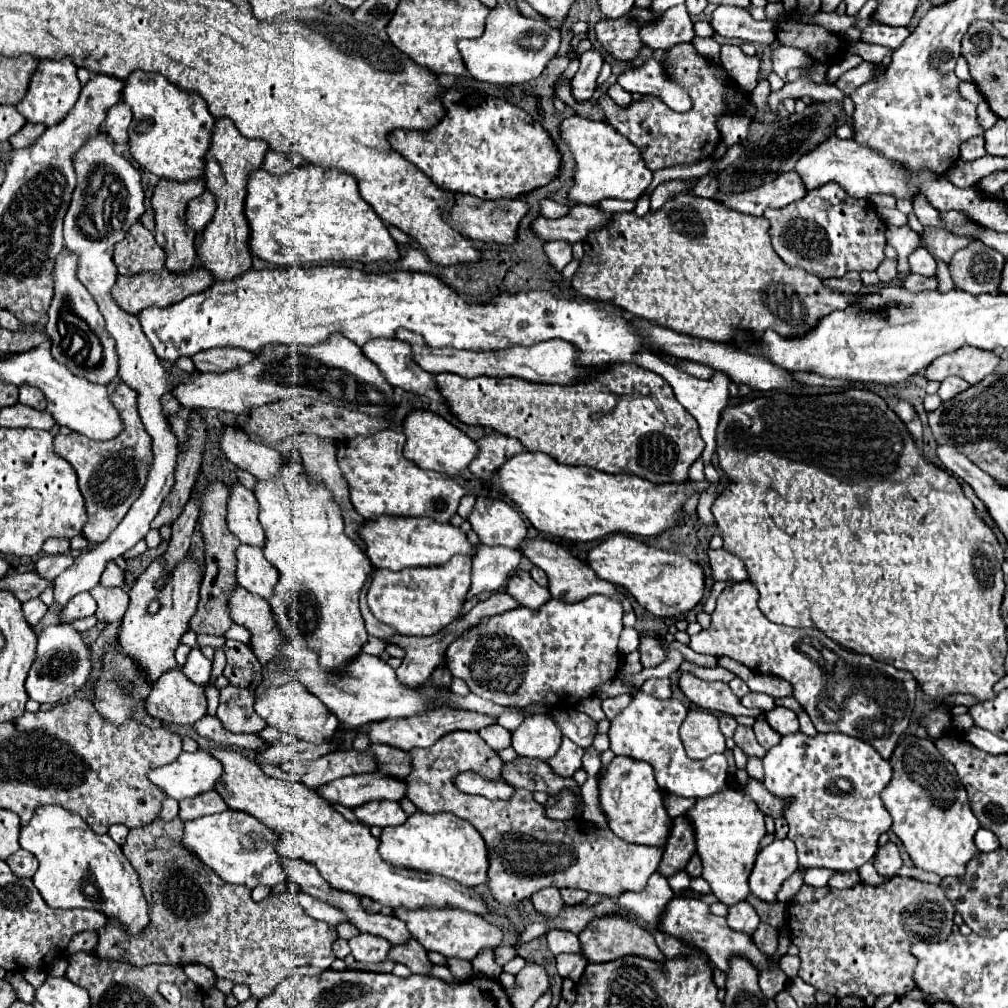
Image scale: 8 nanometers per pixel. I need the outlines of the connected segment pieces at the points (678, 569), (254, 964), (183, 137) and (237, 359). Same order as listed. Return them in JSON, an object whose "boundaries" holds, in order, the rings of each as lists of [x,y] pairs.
{"boundaries":[[[[612,534],[592,548],[588,554],[588,564],[602,580],[626,588],[642,608],[660,618],[690,612],[694,606],[698,606],[706,588],[704,570],[698,562],[692,562],[682,554],[646,546],[626,534]]],[[[174,818],[172,822],[154,820],[148,826],[132,828],[122,852],[132,868],[138,872],[142,892],[148,900],[150,926],[138,936],[126,934],[126,928],[112,918],[102,930],[98,930],[98,944],[92,954],[98,954],[102,960],[122,960],[132,966],[146,964],[202,964],[210,968],[218,978],[228,978],[232,982],[246,984],[254,998],[264,998],[288,976],[306,974],[316,976],[322,970],[328,970],[336,960],[332,944],[338,940],[338,934],[324,922],[310,918],[292,892],[270,894],[262,902],[254,902],[246,886],[234,886],[222,882],[210,868],[206,868],[198,858],[186,852],[180,844],[182,820]]],[[[138,70],[128,76],[122,100],[132,108],[128,138],[130,154],[142,168],[162,180],[186,182],[204,176],[204,156],[210,148],[216,120],[206,110],[206,102],[198,94],[170,86],[162,74],[146,74]]],[[[212,348],[202,350],[192,356],[194,368],[198,372],[226,372],[236,366],[244,366],[254,358],[252,352],[240,348]]]]}

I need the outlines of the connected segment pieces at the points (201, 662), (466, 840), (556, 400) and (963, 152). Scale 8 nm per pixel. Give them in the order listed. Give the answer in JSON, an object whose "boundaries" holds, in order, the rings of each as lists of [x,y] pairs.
{"boundaries":[[[[194,648],[188,654],[188,660],[182,666],[182,672],[186,674],[186,678],[190,682],[194,682],[198,686],[204,686],[208,682],[208,678],[210,678],[210,666],[212,666],[212,662],[206,660],[198,648]]],[[[416,812],[404,824],[382,830],[380,854],[386,862],[428,874],[440,874],[462,886],[480,886],[486,882],[488,848],[478,830],[454,814]]],[[[614,364],[590,378],[574,384],[534,384],[522,378],[460,378],[454,374],[438,374],[438,392],[446,400],[448,410],[460,422],[484,426],[504,436],[518,438],[528,452],[546,452],[560,464],[590,466],[600,472],[630,472],[656,484],[680,484],[688,478],[688,468],[702,454],[704,442],[698,434],[698,422],[678,406],[670,384],[658,374],[638,364]]],[[[976,136],[976,138],[970,138],[966,140],[962,146],[960,146],[960,158],[962,160],[976,160],[976,158],[982,158],[986,156],[986,150],[984,150],[984,138],[982,136]]]]}

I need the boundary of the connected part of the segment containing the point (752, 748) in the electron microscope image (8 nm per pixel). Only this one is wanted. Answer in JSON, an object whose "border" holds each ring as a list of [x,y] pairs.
{"border":[[[738,726],[736,734],[734,734],[734,742],[736,746],[746,754],[746,756],[756,756],[756,758],[764,758],[766,750],[756,742],[754,732],[746,726]]]}

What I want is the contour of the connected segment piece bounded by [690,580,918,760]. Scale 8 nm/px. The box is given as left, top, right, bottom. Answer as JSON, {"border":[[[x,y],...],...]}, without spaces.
{"border":[[[750,580],[732,584],[718,596],[716,610],[712,614],[712,622],[708,630],[700,630],[698,634],[694,634],[690,638],[690,648],[698,654],[710,654],[716,658],[730,656],[732,660],[746,664],[754,672],[772,674],[782,680],[788,680],[792,684],[792,696],[806,710],[806,714],[810,716],[818,732],[842,732],[860,738],[872,744],[882,754],[884,760],[892,756],[898,740],[908,728],[910,714],[914,710],[914,694],[918,690],[918,684],[910,672],[896,670],[894,666],[876,662],[870,656],[848,652],[836,642],[832,642],[828,636],[824,636],[820,630],[812,630],[812,628],[802,630],[802,628],[786,628],[786,626],[772,624],[760,612],[756,604],[756,588]]]}

